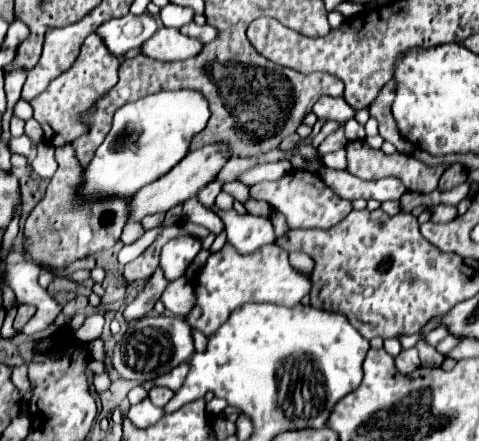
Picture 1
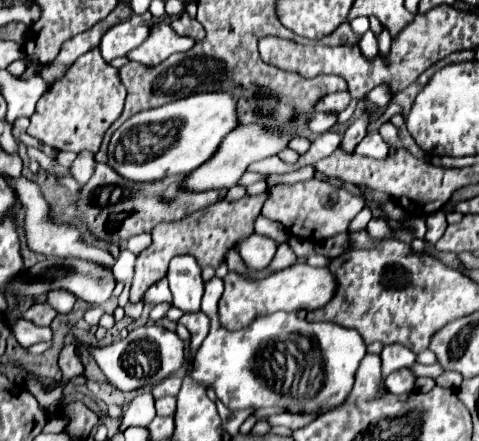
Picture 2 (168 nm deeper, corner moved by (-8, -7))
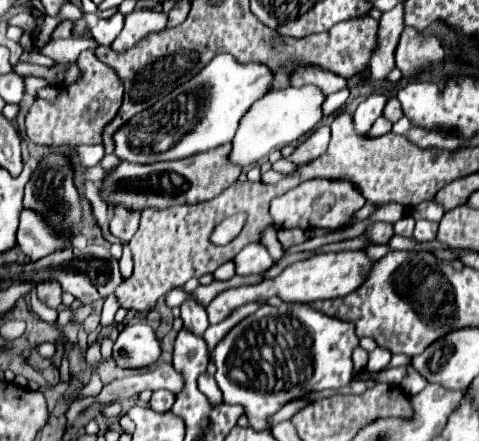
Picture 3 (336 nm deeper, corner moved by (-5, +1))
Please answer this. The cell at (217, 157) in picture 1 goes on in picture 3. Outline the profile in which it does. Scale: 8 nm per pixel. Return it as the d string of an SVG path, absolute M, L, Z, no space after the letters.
M287 86L287 88L281 88L277 92L265 94L241 118L237 134L231 142L233 148L229 152L229 162L245 168L245 166L255 164L257 160L269 156L273 150L295 142L305 132L313 130L315 124L321 120L323 100L325 100L325 94L321 94L321 90L313 88L313 86L303 86L303 88Z

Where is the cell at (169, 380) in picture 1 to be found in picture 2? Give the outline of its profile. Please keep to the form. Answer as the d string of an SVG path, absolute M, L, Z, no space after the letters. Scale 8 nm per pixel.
M168 376L166 380L158 382L152 386L152 396L154 398L160 398L160 396L176 396L178 390L180 390L180 384L182 384L182 378L180 376Z

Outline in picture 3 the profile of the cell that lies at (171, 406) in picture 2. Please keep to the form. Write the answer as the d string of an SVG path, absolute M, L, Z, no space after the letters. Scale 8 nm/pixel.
M155 390L153 396L151 396L149 406L153 410L157 410L157 412L169 412L173 402L175 402L175 394L173 392L169 392L169 390Z

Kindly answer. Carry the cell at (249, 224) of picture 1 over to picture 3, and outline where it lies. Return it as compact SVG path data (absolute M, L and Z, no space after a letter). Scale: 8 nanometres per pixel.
M257 242L257 244L247 244L235 258L233 258L235 266L237 266L237 274L245 276L245 274L259 274L263 270L269 270L273 266L273 258L269 256L267 248Z

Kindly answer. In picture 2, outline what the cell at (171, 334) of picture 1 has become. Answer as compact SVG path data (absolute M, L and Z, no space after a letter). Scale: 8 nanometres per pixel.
M142 326L134 328L124 340L114 342L106 348L94 348L92 356L108 382L112 382L118 390L136 390L146 384L160 382L168 378L172 372L182 368L184 360L184 342L178 338L176 332L170 332L162 326Z

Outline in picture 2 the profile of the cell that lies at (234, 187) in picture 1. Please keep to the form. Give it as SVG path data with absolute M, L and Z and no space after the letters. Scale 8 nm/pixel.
M258 216L258 220L256 220L256 234L272 238L276 244L282 244L288 240L288 232L280 224L276 224L264 216Z

